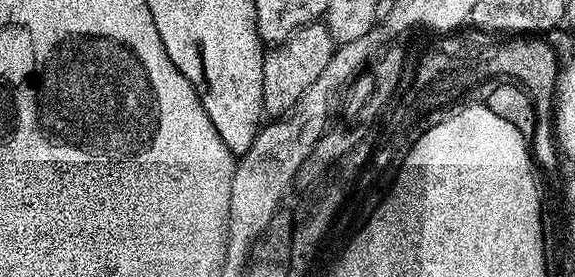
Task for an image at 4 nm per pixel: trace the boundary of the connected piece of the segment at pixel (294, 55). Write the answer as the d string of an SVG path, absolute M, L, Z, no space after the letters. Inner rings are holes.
M323 21L311 22L309 26L296 31L287 41L273 45L265 53L262 68L262 104L265 115L277 116L294 108L302 92L325 71L337 45L336 39Z

